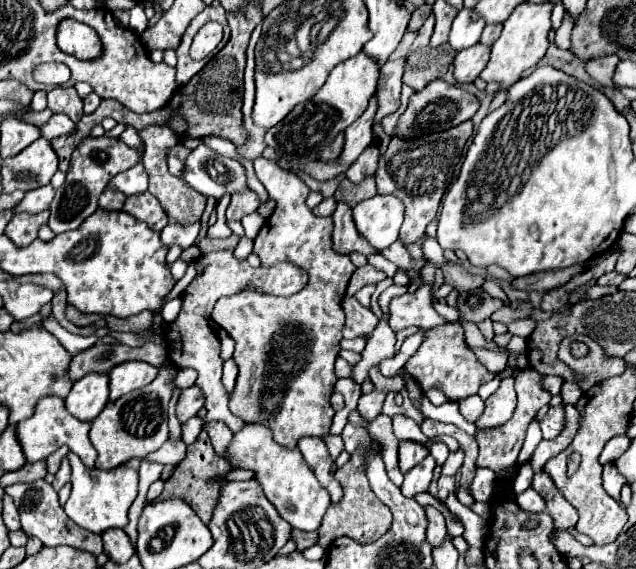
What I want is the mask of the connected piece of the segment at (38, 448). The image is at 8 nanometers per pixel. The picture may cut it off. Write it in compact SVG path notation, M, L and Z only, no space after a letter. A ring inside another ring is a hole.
M42 397L36 405L36 413L30 419L24 419L18 425L18 439L20 439L22 451L28 459L28 463L42 461L50 453L54 453L58 447L68 445L70 451L76 453L84 461L86 467L93 469L98 454L92 443L90 443L88 431L90 431L90 423L80 421L74 415L70 415L66 405L64 405L64 399L60 399L60 397Z

